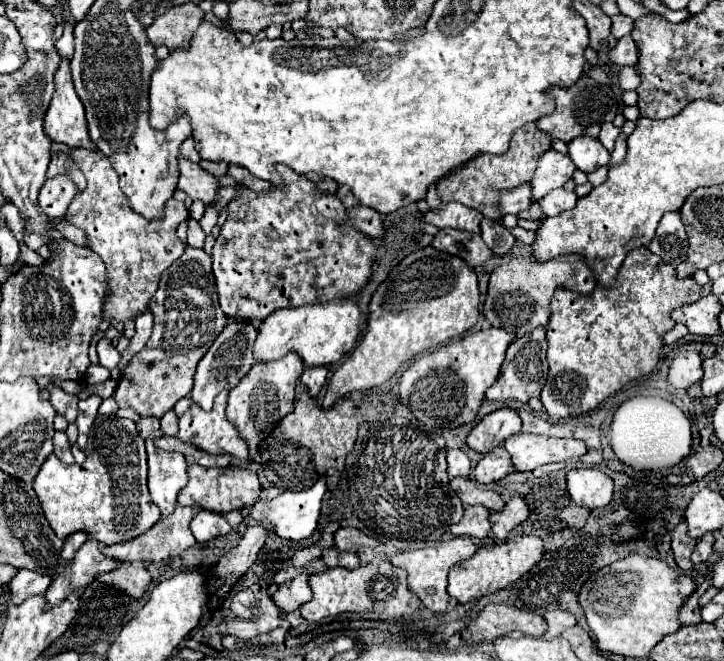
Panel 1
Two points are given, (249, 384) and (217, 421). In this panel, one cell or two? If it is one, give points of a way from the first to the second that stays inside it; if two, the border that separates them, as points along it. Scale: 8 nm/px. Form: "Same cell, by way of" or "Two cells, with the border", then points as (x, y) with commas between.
Two cells, with the border (228, 392), (226, 413), (231, 422), (235, 423), (236, 427), (240, 430), (240, 435), (247, 439), (249, 459)

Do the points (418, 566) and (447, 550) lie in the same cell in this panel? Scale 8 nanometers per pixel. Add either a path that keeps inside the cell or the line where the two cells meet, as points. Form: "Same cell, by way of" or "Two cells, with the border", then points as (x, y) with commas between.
Same cell, by way of (434, 560)

